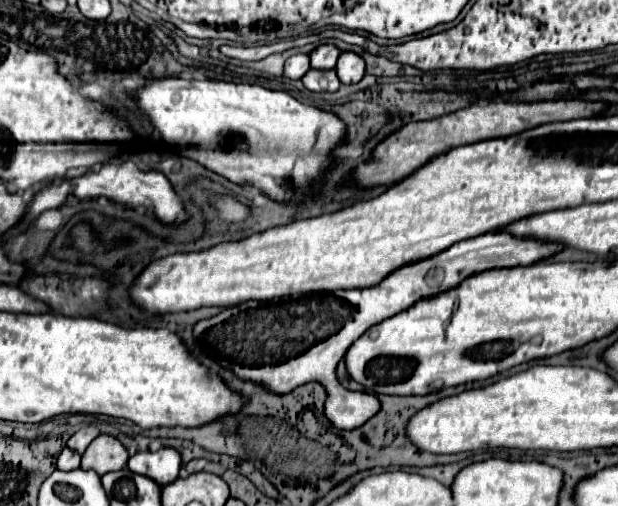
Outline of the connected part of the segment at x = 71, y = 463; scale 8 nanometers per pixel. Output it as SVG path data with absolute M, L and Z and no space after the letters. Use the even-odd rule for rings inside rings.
M65 448L57 458L57 470L63 470L63 472L75 470L75 468L79 468L79 462L81 462L81 456L77 452L71 452L69 448Z

